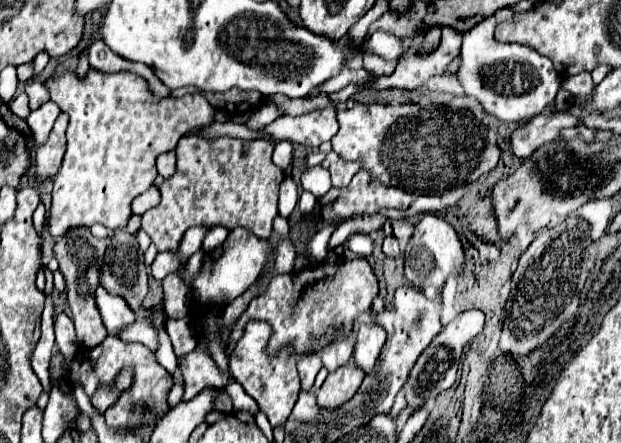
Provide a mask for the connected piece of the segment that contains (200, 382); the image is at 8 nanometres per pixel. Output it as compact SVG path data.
M195 349L187 357L179 359L179 363L185 377L185 395L183 395L185 401L193 399L205 387L225 387L227 383L227 379L219 373L211 355L201 349Z

